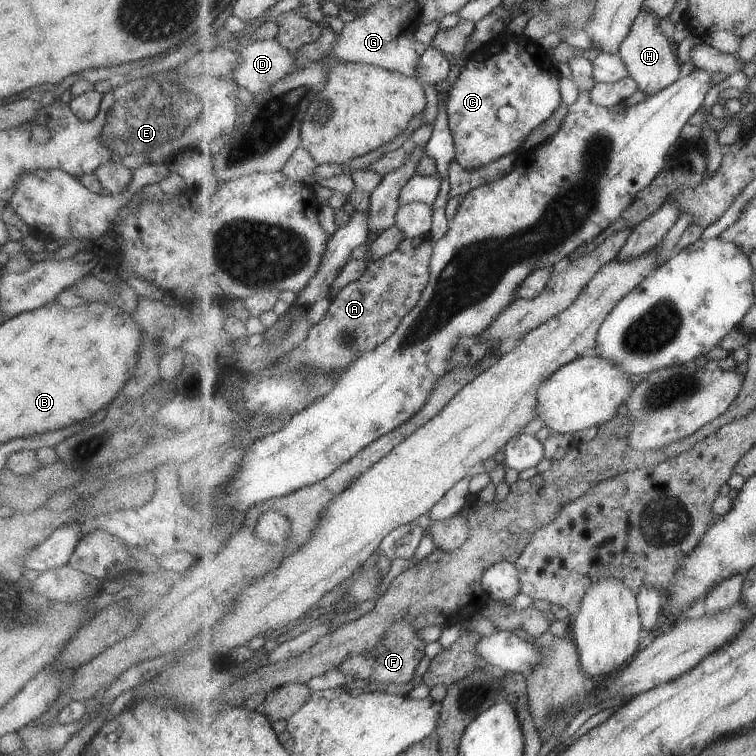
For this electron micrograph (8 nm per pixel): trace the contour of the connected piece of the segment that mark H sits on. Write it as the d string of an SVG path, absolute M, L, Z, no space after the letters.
M643 8L632 24L632 31L620 46L619 56L629 68L631 77L639 84L639 90L647 97L655 96L664 88L671 86L681 76L680 60L676 56L675 44L671 38L664 36L659 28L657 12L651 12L649 8Z

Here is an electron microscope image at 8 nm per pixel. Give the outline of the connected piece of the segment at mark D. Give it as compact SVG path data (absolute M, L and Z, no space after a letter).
M277 39L250 42L241 48L241 64L232 77L239 87L261 94L297 70L295 55Z

